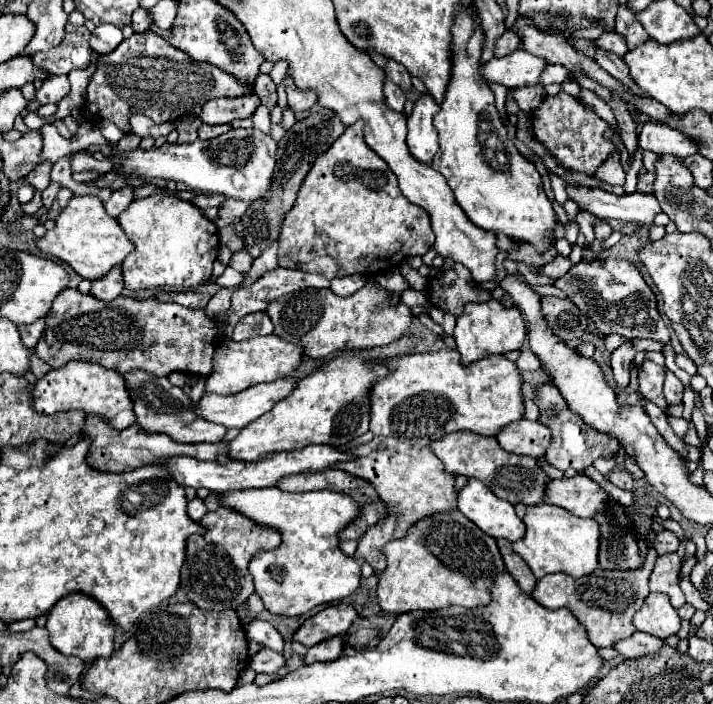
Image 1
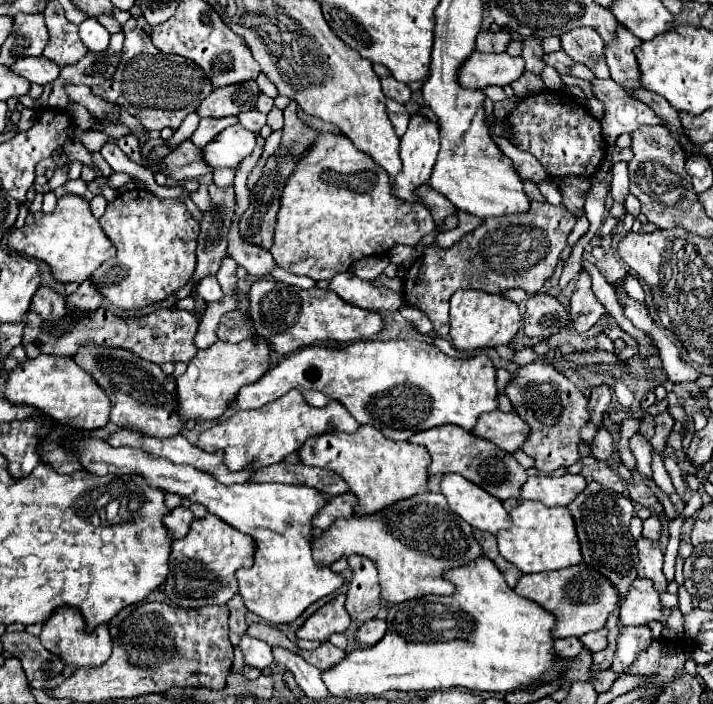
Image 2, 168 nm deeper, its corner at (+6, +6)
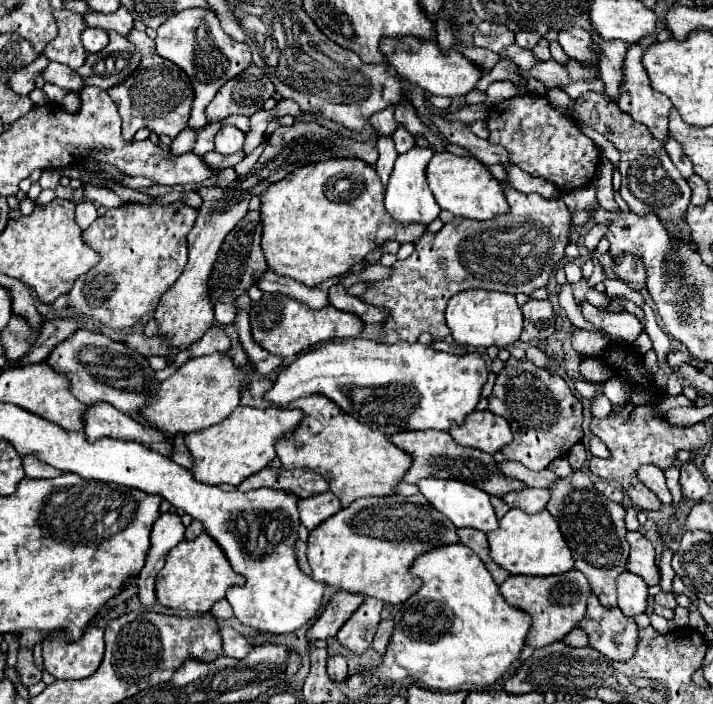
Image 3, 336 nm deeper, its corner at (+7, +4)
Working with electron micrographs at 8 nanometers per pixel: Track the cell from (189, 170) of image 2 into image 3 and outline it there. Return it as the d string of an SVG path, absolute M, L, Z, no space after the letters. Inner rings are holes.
M241 149L241 151L233 153L233 155L229 155L229 157L225 157L225 155L217 153L217 151L211 151L211 153L207 153L203 159L205 159L205 163L207 163L209 167L213 167L215 171L221 171L221 169L225 169L225 167L237 165L243 157L245 157L245 153L243 153L243 149Z

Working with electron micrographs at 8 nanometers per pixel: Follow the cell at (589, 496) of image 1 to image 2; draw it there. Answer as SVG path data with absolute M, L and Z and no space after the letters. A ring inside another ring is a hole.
M562 475L562 477L528 477L522 487L520 501L532 499L540 501L546 507L566 507L574 501L578 493L586 487L586 479L582 475Z

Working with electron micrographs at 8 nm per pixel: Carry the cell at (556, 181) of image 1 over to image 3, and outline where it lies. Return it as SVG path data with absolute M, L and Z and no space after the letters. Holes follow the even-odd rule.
M509 163L505 167L505 173L507 173L507 181L511 183L511 187L513 189L519 189L523 193L535 191L535 193L539 193L543 197L559 197L559 193L561 193L555 185L551 185L551 183L539 179L539 177L531 177L529 173L521 171L517 165L511 165Z

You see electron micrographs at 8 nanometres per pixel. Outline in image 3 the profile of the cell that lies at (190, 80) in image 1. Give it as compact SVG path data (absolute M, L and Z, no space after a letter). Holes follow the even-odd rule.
M131 31L127 39L137 45L141 53L141 65L137 73L129 77L129 81L107 91L115 101L115 105L119 107L123 121L123 139L133 141L135 131L141 127L147 127L157 135L165 133L173 139L187 127L191 115L191 103L193 103L193 87L189 85L189 79L185 77L183 69L157 55L153 39L147 37L143 31Z

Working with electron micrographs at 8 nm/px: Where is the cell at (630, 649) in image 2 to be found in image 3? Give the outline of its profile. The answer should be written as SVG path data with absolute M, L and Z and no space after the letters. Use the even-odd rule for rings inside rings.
M591 593L581 629L589 637L589 647L613 661L627 661L637 649L637 623L625 617L617 607L605 607Z

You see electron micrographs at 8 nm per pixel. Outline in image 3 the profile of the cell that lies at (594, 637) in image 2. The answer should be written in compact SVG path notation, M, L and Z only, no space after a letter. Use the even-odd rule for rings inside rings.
M575 627L571 633L567 633L567 635L563 637L563 643L569 645L569 647L587 647L587 645L589 645L589 641L587 641L587 637L585 637L585 631L579 629L579 627Z

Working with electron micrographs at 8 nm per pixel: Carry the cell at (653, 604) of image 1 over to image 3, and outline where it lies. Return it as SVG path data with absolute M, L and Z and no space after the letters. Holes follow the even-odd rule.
M629 571L621 573L621 577L617 577L617 607L627 617L635 617L639 613L645 613L645 609L647 609L647 583Z

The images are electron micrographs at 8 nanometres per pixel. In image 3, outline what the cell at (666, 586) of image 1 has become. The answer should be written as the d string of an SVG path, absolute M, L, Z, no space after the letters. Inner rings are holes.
M627 531L625 539L629 543L627 571L643 577L649 585L659 585L659 569L655 565L655 549L651 541L639 531Z

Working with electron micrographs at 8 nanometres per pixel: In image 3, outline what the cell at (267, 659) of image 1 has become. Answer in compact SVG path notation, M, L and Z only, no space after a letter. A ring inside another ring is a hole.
M221 627L219 633L221 633L221 641L223 641L223 655L241 659L251 651L251 645L247 643L247 639L241 633L237 633L235 629Z

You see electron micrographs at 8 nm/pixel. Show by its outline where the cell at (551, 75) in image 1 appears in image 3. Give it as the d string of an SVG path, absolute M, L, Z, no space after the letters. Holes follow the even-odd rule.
M517 31L515 33L515 43L521 45L523 49L533 49L539 39L541 39L541 35L539 33L531 33L531 31Z

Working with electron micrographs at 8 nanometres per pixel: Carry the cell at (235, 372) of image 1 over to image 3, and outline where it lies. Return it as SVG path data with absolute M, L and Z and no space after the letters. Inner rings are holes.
M213 353L205 357L195 357L181 365L169 379L159 383L153 397L141 409L141 415L155 429L171 437L177 433L199 431L209 425L221 423L233 413L233 409L239 405L239 391L245 383L245 373L239 367L235 367L227 355Z

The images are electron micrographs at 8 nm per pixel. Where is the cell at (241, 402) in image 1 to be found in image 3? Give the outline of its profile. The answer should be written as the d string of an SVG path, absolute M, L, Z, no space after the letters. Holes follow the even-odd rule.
M345 339L345 341L331 341L313 351L303 353L293 361L289 367L277 373L275 385L269 391L267 399L279 405L287 405L299 397L307 395L325 395L333 403L337 403L345 413L355 417L357 421L365 423L367 427L381 431L383 435L391 437L399 431L413 431L413 429L449 429L451 423L461 423L469 413L475 411L475 405L481 399L481 387L487 381L487 365L479 353L465 353L465 355L449 355L443 351L435 351L423 343L395 343L385 345L367 339Z

